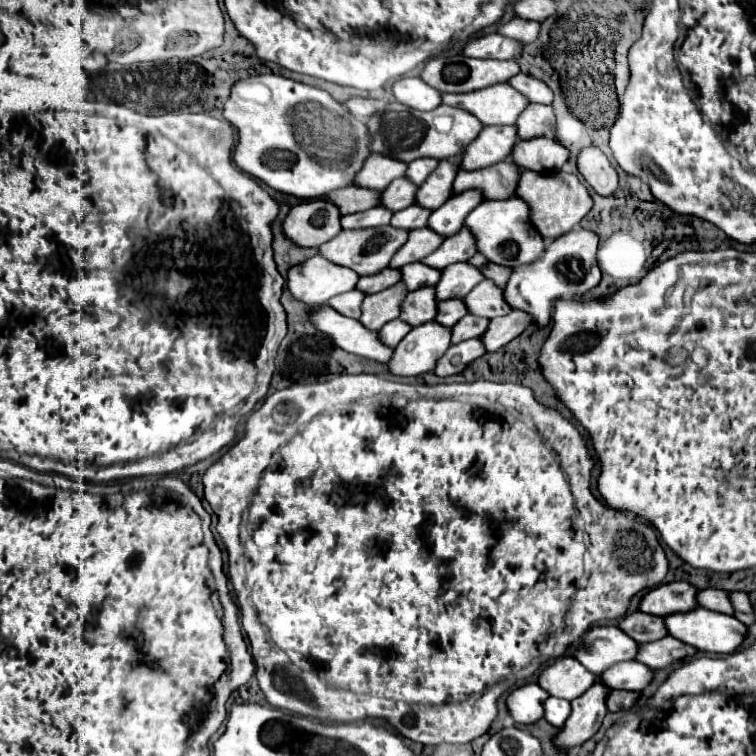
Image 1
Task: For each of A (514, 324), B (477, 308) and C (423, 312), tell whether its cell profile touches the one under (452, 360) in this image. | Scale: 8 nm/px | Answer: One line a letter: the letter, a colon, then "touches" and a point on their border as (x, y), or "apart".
A: touches (482, 345)
B: apart
C: apart

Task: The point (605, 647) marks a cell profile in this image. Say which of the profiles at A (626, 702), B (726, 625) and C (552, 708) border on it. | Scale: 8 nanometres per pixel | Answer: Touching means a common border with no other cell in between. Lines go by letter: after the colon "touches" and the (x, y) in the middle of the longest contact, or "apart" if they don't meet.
A: apart
B: apart
C: apart

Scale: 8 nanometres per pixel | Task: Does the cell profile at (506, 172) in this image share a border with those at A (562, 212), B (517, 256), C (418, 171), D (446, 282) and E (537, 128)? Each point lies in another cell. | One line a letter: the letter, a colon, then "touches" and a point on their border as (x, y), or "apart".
A: touches (515, 182)
B: touches (498, 199)
C: apart
D: apart
E: apart

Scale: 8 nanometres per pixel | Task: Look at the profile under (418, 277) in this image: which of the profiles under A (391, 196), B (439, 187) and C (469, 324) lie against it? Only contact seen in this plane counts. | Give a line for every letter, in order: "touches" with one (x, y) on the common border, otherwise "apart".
A: apart
B: apart
C: apart

